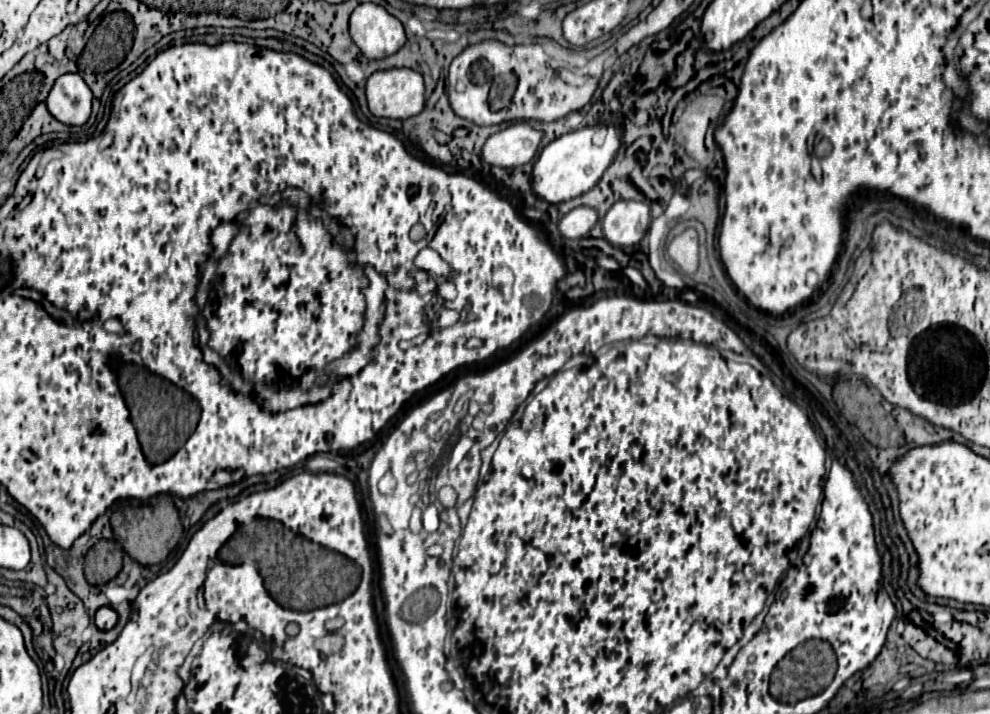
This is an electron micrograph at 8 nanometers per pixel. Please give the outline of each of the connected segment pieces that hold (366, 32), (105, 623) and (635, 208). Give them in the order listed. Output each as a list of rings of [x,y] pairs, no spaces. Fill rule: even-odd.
[[[360,4],[352,12],[350,36],[360,52],[370,60],[392,56],[406,42],[402,22],[378,4]]]
[[[104,606],[104,608],[100,608],[100,610],[96,612],[94,624],[96,624],[100,630],[110,630],[110,628],[116,626],[116,622],[118,622],[118,614],[116,614],[116,610]]]
[[[622,200],[616,202],[608,214],[604,216],[602,230],[604,238],[614,244],[614,246],[634,246],[638,244],[648,226],[650,226],[650,208],[644,202],[634,202],[634,200]]]

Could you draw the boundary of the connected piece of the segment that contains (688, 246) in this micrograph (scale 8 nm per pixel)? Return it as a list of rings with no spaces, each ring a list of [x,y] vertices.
[[[694,228],[684,230],[668,246],[670,258],[682,268],[684,274],[694,274],[698,270],[698,234]]]

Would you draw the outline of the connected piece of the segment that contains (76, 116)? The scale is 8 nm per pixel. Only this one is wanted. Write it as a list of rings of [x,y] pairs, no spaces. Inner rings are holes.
[[[62,74],[48,98],[46,98],[48,112],[62,124],[82,126],[90,118],[92,110],[92,90],[80,78],[80,74]]]

